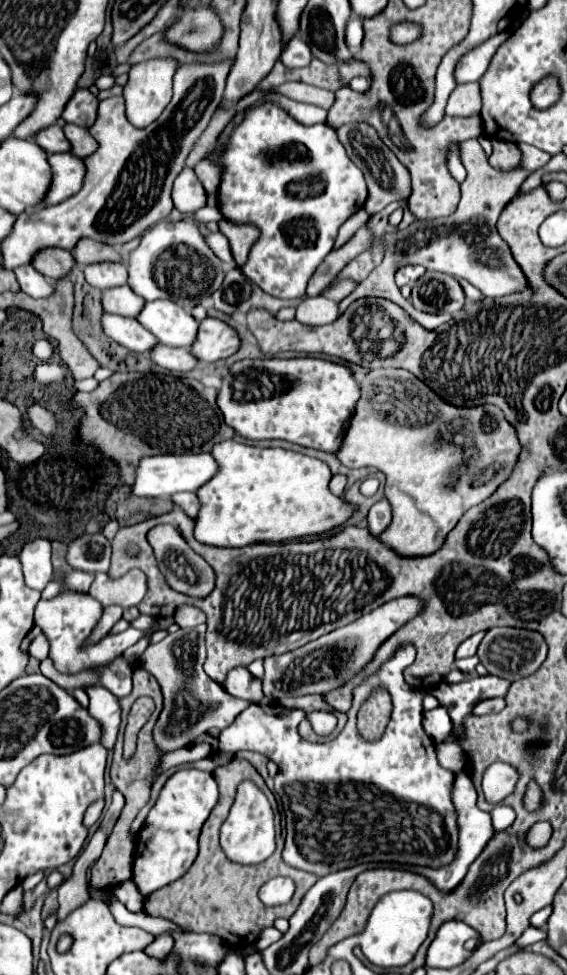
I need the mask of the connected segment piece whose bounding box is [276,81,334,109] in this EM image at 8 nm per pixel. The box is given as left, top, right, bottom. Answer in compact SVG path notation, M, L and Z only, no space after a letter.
M300 81L282 83L276 91L286 95L288 99L302 101L302 103L312 103L312 105L318 105L318 107L324 107L324 109L330 109L330 105L334 101L334 93L332 91L326 91L326 89L308 85L308 83L300 83Z

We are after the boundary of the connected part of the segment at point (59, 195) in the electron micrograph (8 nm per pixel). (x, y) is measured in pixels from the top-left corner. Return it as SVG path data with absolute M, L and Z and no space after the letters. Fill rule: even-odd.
M56 153L50 155L50 165L54 171L52 187L46 197L46 205L56 205L72 195L76 195L84 185L84 159L72 155L72 153Z

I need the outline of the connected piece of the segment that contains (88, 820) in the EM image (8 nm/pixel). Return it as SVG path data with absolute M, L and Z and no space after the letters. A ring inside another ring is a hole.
M98 799L98 801L94 801L88 809L86 809L86 815L84 815L84 825L94 825L96 821L98 821L98 817L100 817L100 813L102 813L102 809L104 809L104 799Z

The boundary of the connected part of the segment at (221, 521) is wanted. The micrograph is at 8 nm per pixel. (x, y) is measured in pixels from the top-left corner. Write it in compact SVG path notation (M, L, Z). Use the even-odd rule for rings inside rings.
M234 439L214 445L212 455L218 461L220 471L216 477L212 477L206 485L198 489L202 507L196 517L194 535L200 543L216 545L216 547L246 547L246 545L264 543L264 541L282 543L282 541L292 541L302 537L314 537L340 527L358 509L358 505L352 505L346 499L330 493L328 483L332 473L330 473L330 467L320 459L314 459L296 451L286 451L280 447L262 449L254 445L244 445Z

